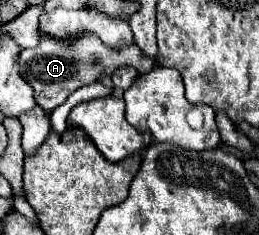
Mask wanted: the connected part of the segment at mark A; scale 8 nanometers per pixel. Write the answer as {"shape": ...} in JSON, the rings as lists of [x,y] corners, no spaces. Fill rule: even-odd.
{"shape":[[[82,33],[82,37],[74,41],[74,45],[62,45],[62,41],[54,41],[54,37],[42,37],[38,47],[34,47],[34,55],[30,55],[28,59],[28,69],[24,71],[24,77],[36,93],[36,103],[42,109],[52,111],[54,107],[62,105],[66,97],[78,87],[100,81],[104,75],[112,75],[124,65],[146,73],[154,67],[154,59],[144,55],[138,45],[126,45],[126,49],[110,49],[108,45],[102,45],[102,41],[94,37],[94,33]]]}

